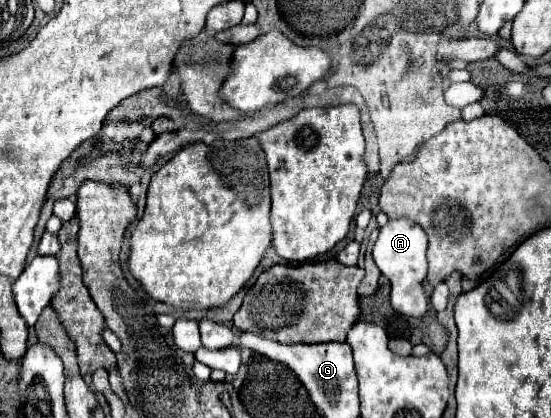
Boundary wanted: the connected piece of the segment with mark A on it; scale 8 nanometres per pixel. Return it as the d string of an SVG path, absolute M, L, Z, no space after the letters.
M395 219L379 229L379 237L373 247L373 259L379 271L391 283L391 303L393 303L393 309L401 315L423 317L429 307L429 303L425 303L425 293L423 293L423 281L427 277L425 251L427 251L427 235L417 223L409 219Z

